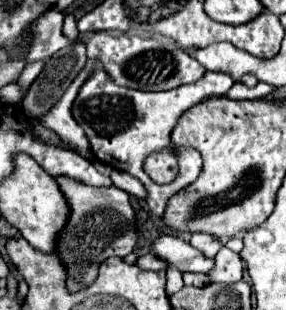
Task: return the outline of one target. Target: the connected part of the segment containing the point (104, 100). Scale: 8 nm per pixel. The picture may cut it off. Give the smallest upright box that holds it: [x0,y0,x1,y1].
[71,66,235,216]

